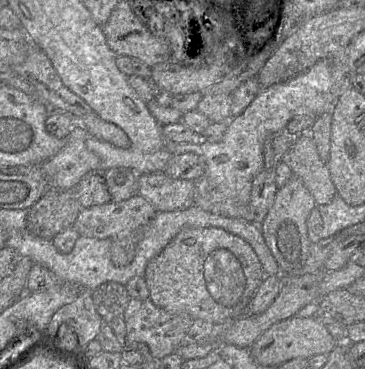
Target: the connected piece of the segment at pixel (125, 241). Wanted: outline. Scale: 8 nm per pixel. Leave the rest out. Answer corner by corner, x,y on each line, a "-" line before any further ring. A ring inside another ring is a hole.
137,194
121,202
83,208
72,226
80,236
110,239
112,241
111,261
115,266
122,267
133,260
137,244
156,212
155,208
145,198

